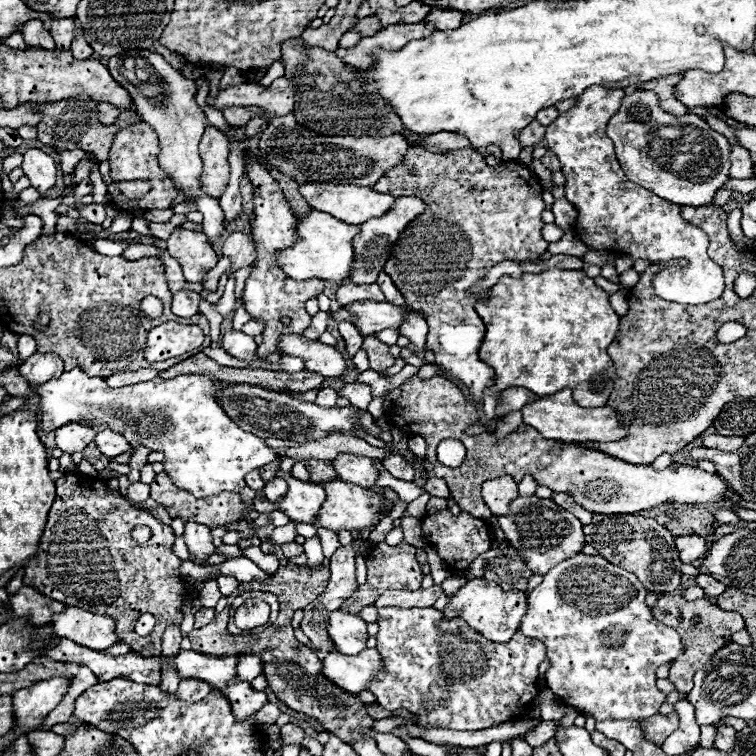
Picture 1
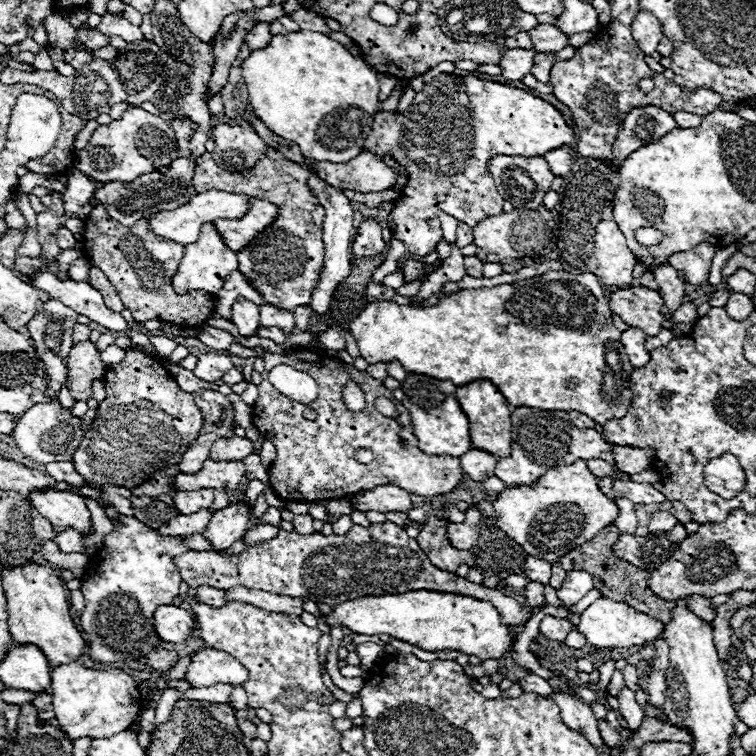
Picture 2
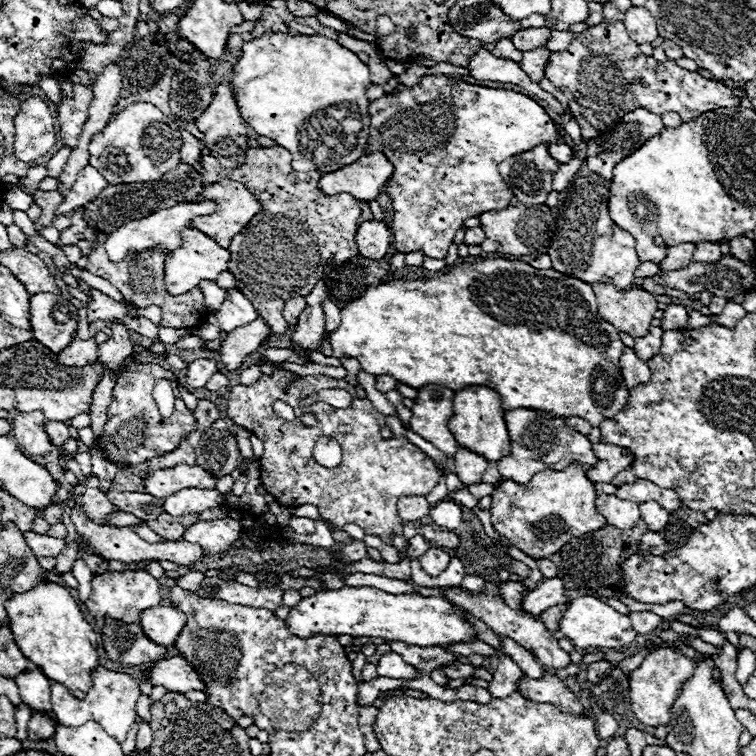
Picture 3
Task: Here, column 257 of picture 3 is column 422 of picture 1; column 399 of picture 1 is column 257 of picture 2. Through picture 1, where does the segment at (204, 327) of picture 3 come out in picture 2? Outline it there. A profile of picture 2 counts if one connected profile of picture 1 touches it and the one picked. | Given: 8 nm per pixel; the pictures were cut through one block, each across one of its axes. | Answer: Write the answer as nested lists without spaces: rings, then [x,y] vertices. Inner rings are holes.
[[[238,298],[232,306],[232,322],[238,328],[238,332],[242,336],[254,336],[256,334],[256,326],[260,326],[260,310],[254,302],[246,300],[246,298]]]

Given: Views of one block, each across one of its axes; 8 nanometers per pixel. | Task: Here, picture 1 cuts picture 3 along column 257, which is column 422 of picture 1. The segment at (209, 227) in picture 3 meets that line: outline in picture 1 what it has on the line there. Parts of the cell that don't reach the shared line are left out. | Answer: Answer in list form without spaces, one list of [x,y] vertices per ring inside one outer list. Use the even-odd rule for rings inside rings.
[[[402,196],[402,198],[396,200],[396,206],[388,214],[364,222],[360,226],[360,234],[356,234],[356,238],[354,238],[356,266],[354,266],[352,278],[348,282],[354,282],[354,284],[374,284],[378,274],[384,268],[384,262],[388,262],[388,254],[392,252],[392,246],[394,246],[398,234],[404,232],[404,228],[408,226],[408,222],[412,222],[412,218],[418,218],[418,214],[424,214],[426,208],[428,206],[420,198],[416,198],[416,196]]]

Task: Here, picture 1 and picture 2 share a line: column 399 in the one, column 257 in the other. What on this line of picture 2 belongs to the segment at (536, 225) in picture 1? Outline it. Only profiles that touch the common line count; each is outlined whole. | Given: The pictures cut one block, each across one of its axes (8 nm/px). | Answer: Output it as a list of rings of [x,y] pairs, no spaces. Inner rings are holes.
[[[270,148],[264,158],[260,158],[258,166],[246,172],[226,172],[214,164],[212,154],[204,152],[196,158],[194,168],[194,186],[198,192],[206,192],[210,188],[242,192],[248,196],[256,196],[260,200],[268,200],[280,208],[276,222],[262,232],[248,248],[238,252],[240,272],[252,280],[252,286],[264,296],[266,302],[276,302],[286,310],[294,310],[300,304],[308,304],[312,300],[312,290],[320,278],[324,266],[324,244],[322,244],[322,220],[324,208],[310,194],[306,184],[306,166],[286,160],[278,150]]]

